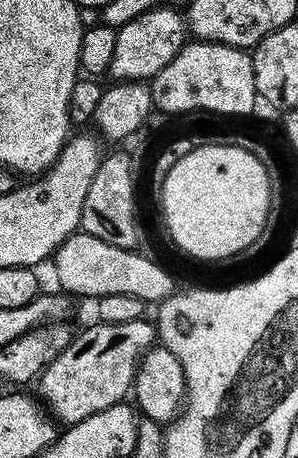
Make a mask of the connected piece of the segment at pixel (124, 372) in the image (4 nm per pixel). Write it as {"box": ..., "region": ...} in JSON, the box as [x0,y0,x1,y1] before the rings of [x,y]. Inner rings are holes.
{"box":[38,319,158,426],"region":[[[148,319],[130,323],[100,321],[95,324],[81,333],[77,332],[72,342],[45,367],[38,378],[39,400],[57,422],[64,421],[67,426],[98,411],[106,411],[106,407],[121,404],[133,388],[145,353],[158,341],[156,326]]]}

